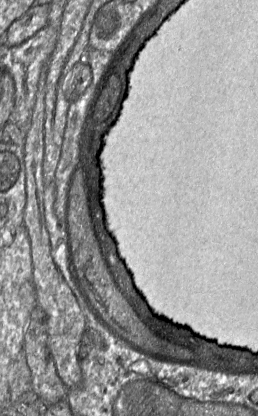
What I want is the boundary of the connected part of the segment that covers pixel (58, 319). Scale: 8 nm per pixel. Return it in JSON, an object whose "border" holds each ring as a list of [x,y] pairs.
{"border":[[[47,66],[42,69],[38,81],[31,121],[25,135],[24,161],[26,173],[26,205],[23,226],[30,241],[32,260],[32,279],[36,292],[37,306],[46,316],[48,346],[56,365],[57,374],[68,389],[78,386],[82,381],[82,371],[78,357],[79,345],[86,331],[84,315],[70,288],[63,280],[51,255],[49,235],[44,216],[43,182],[43,127],[45,122],[44,97]]]}

